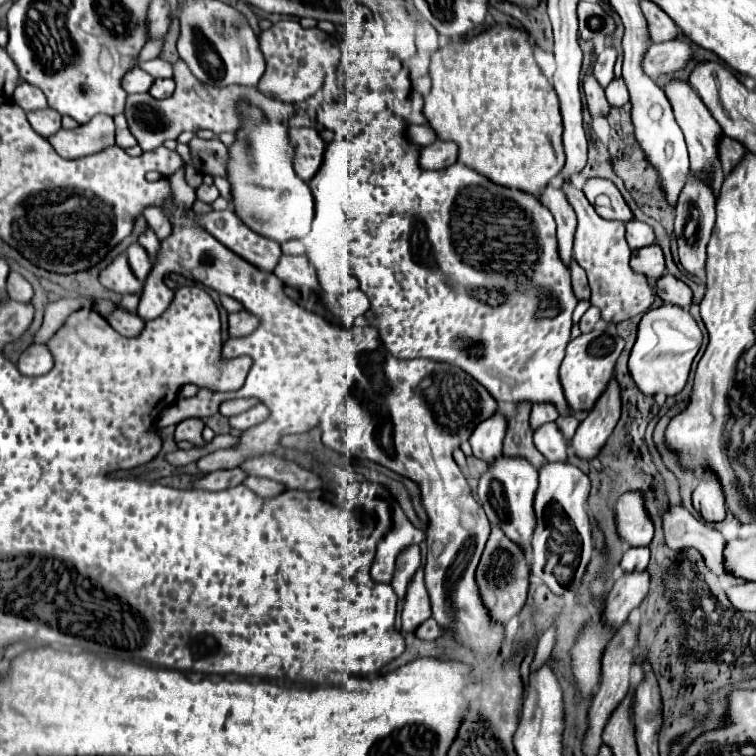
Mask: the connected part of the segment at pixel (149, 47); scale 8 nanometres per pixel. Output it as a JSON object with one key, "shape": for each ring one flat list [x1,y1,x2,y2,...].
{"shape":[[159,39,159,41,149,41,149,43,141,49,141,53,139,53,139,59,137,59,137,61,147,61,147,59,157,57,157,55,159,55,159,51,161,51,161,47,163,47,163,39]]}

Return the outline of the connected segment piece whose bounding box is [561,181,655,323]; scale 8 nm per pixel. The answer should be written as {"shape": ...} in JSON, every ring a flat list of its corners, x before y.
{"shape":[[571,181,563,183,561,189,565,191,579,219,577,233,575,233,573,259,585,269,589,277,591,305,597,307,601,311,601,317,611,323,621,323,635,315,647,313,655,295,649,287,649,279,643,273,633,271,629,265,631,249,625,241,625,225,621,221,607,221,601,215,597,215,595,207,587,201,585,193,577,189]]}

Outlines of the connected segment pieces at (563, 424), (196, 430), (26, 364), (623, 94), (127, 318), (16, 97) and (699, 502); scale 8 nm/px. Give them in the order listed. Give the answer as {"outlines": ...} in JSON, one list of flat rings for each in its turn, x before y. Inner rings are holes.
{"outlines":[[[559,415,555,423,557,423,559,431,565,435,565,439,567,439,567,441,571,441,571,439,573,439,573,435,575,435,575,429,577,429,577,425,579,425,579,421,577,421,573,415,571,415,571,417]],[[185,419,177,425,177,431,175,431,175,443,179,441,191,441,193,445,201,447,205,445,203,441,202,433,205,429,205,423,201,419]],[[29,345,19,357,19,371,27,377,45,375,53,367,53,357,45,345]],[[623,77,613,79,613,81,607,85,605,93,607,93,607,101,609,101,611,105,615,105,615,107,621,107,621,105,625,105,625,103,629,101,629,91,627,91,627,85,625,85]],[[115,307,113,313,109,313,105,319,109,321,109,325,111,325,117,333,121,333,121,335,125,335,125,337,135,337,135,335,139,335,139,331,141,331,143,325,145,325,145,321,143,321,137,313,129,313,129,311,121,309,121,307]],[[21,83,15,93,13,93,13,101,23,107,25,111,35,111,35,109,45,109,47,107,47,99,43,95,43,91,35,85,29,85,29,83]],[[703,471,699,475,699,485,693,491,693,507,707,523,719,523,725,519,725,497,713,473]]]}

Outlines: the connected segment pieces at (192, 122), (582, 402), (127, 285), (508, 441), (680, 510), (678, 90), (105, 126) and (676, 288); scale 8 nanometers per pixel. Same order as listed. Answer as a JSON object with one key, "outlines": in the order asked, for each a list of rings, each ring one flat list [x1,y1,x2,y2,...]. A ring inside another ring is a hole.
{"outlines":[[[175,61,173,63,173,81,175,81,175,93,167,99,153,99,151,95,129,95,127,105,125,105,125,117,129,123,129,131,137,139,143,151,151,151,167,139,177,139,179,133,183,131,199,131,199,129,211,129,215,135,221,135,223,131,237,133,237,129,243,127,243,117,241,111,237,111,237,103,245,101,251,103,253,107,259,107,267,119,287,123,289,117,295,115,293,105,281,103,277,99,269,99,261,95,257,89,249,87,209,87,207,83,201,83,195,79,195,75,189,71,185,61],[235,113,235,117,233,117]],[[591,331,591,333,579,335,567,345,567,355,561,363,561,385,573,413,589,413,595,407,597,399,613,379,613,369,623,347,625,347,625,341,619,335,613,337,603,331]],[[119,255,113,259,111,265,107,265,101,273,99,273,99,281,103,285,107,285,107,289,113,289,117,293,141,293,143,283,135,279,129,263,127,263,127,255]],[[529,403,517,405,517,415,513,419,509,419,503,453,511,455,511,457,523,457,533,467,541,469,547,463,547,459,533,445,533,429,529,427,529,413,531,413]],[[669,505,663,513,663,535,665,545,673,551,683,549,697,549,703,559,707,561,707,567,727,579,729,583,743,583,741,579,733,579,733,575,725,575,725,567,721,567,721,555,725,549,725,541,721,533,699,519,695,519,685,507,681,505]],[[675,79,671,81,665,89,665,95,667,99,671,101,671,107,673,107,673,113,675,113,675,119,685,135,685,141,687,141,687,147,689,147,689,159,691,159,691,171,693,173,703,173,701,177,705,179,705,175,709,175,709,187,713,191,713,195,717,197,719,195,719,189,723,185,723,171,721,171,721,163,719,163,719,155,717,155,717,149,719,149,719,141,723,137,723,129,719,127,719,123,711,117,709,109,705,107,705,103,701,101,701,97,683,81]],[[95,115,89,123,73,131,59,129,49,143,65,159,79,159,115,145,115,123,109,115]],[[669,273,661,275,661,279,657,279,655,285,657,285,657,295,659,295,665,303,679,305,679,307,683,307,683,309,687,309,687,307,691,305,691,299,693,299,691,289,689,289,683,281,675,279,673,275,669,275]]]}

